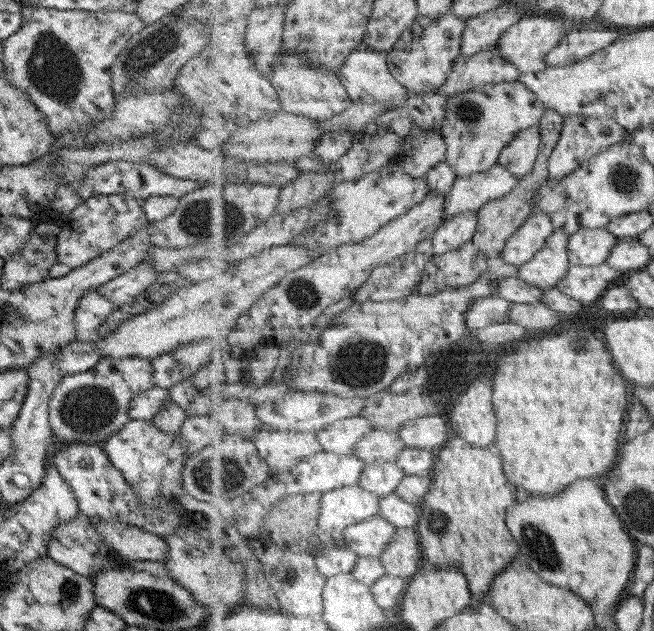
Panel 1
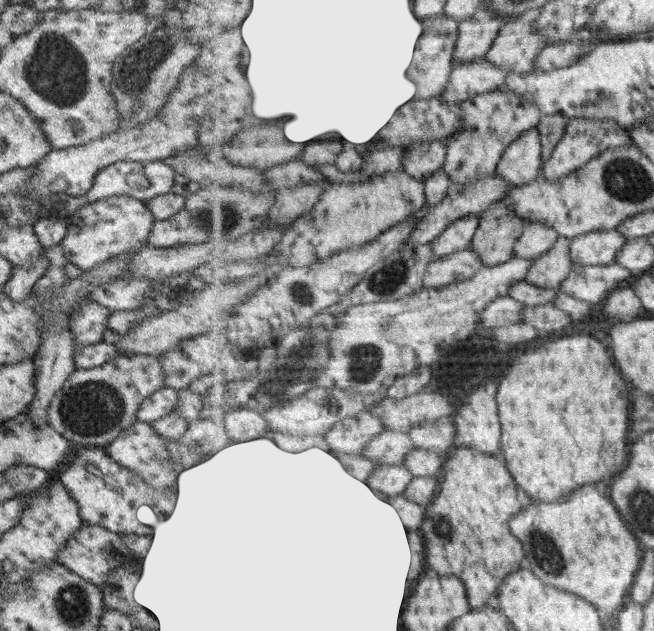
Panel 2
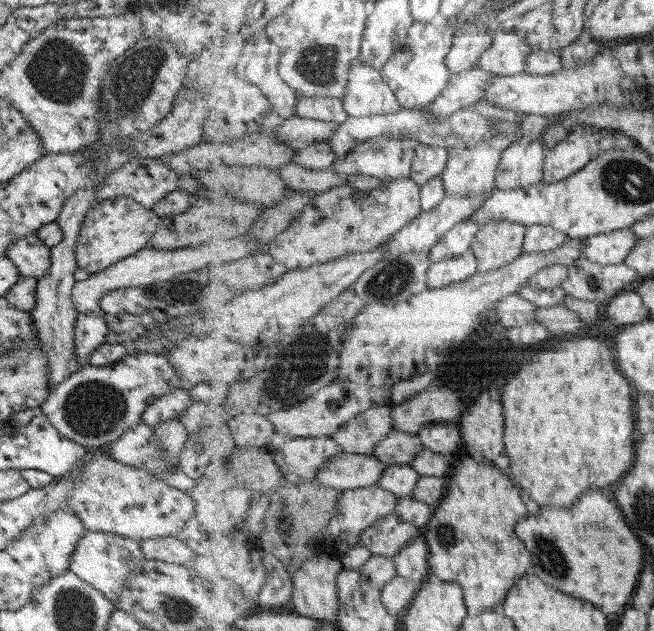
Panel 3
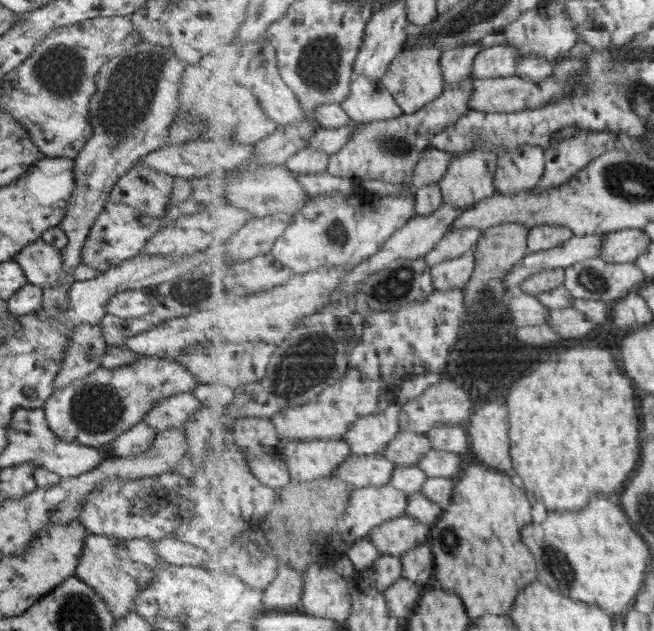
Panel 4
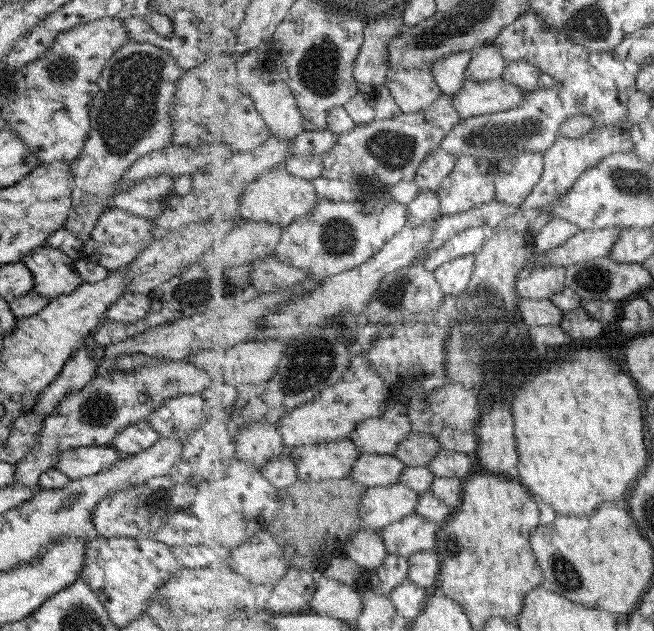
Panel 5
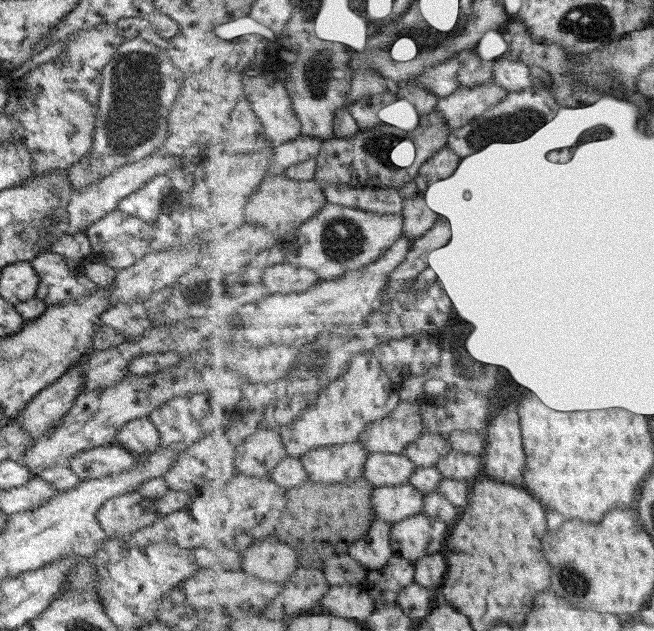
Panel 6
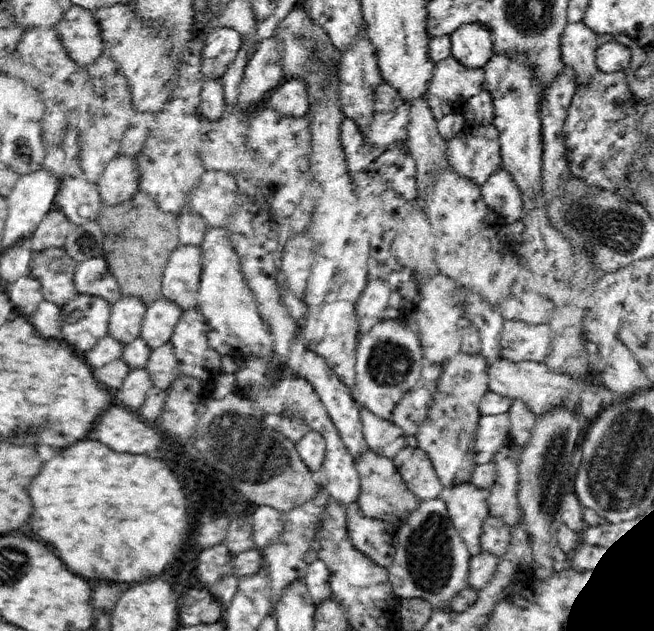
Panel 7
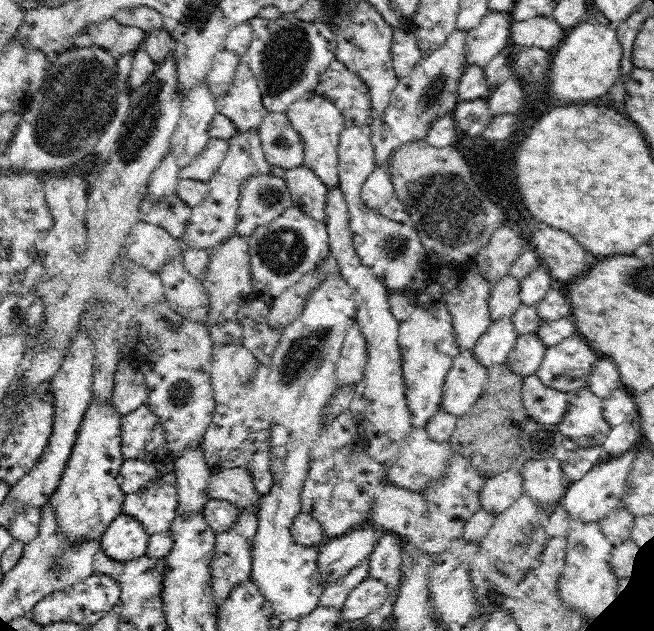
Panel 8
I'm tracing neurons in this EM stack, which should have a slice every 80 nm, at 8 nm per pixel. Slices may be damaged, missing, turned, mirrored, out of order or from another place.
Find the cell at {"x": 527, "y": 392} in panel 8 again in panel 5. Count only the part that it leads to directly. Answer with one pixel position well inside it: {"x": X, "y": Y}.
{"x": 368, "y": 549}

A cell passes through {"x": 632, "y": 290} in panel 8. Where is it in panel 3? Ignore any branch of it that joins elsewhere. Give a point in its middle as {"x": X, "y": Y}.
{"x": 472, "y": 540}

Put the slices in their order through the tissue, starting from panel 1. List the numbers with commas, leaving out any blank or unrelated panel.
1, 2, 3, 4, 5, 6, 7, 8

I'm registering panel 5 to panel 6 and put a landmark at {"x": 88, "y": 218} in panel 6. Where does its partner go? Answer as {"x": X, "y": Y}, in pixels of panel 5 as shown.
{"x": 88, "y": 218}

